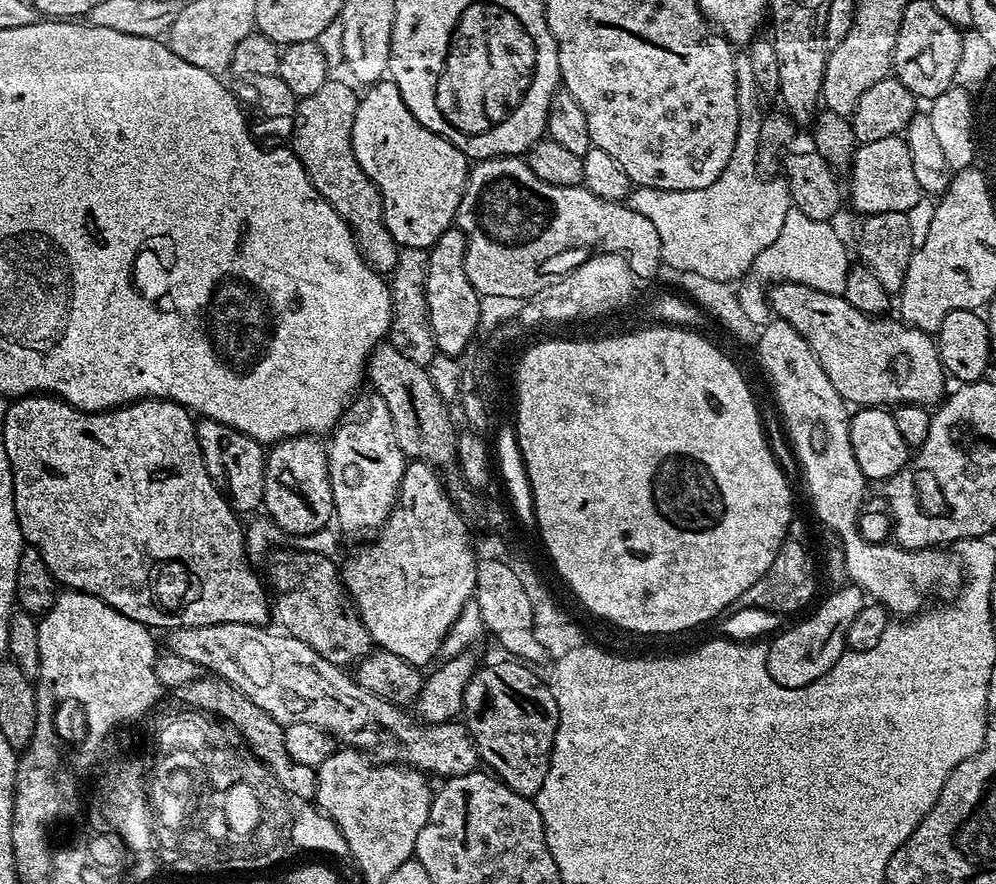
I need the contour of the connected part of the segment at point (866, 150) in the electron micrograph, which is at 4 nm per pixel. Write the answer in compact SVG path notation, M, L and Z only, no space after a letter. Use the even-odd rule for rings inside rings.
M903 135L890 138L878 138L878 142L861 144L852 154L850 173L852 177L846 180L846 196L852 199L852 204L865 217L882 214L884 211L908 213L922 197L922 189L918 186L918 178L914 178L914 162L910 162L910 150Z

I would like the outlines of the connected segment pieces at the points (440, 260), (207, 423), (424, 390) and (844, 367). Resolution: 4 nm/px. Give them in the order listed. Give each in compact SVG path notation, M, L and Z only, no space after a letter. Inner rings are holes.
M458 227L448 228L438 242L428 249L426 270L426 306L430 318L430 330L434 330L437 353L460 358L472 344L479 326L480 293L470 286L466 278L466 238Z
M203 418L196 420L196 437L202 450L202 462L206 462L206 470L214 486L226 498L232 511L245 514L259 509L264 502L265 445L242 434L242 430L234 430L234 426Z
M391 342L377 344L366 365L367 383L372 383L375 395L386 402L390 419L394 421L394 438L409 461L420 460L431 468L445 470L456 463L456 437L458 427L452 421L450 406L434 390L427 367L410 362Z
M777 283L767 293L767 302L779 319L787 320L790 326L794 326L794 330L798 330L798 334L802 334L802 338L806 338L822 370L826 370L826 378L830 378L834 390L838 390L838 394L849 405L865 408L902 404L932 406L945 395L944 363L940 360L937 341L929 333L912 328L899 318L888 320L879 316L867 316L862 314L862 310L854 310L854 306L850 306L843 295L822 293L802 284Z

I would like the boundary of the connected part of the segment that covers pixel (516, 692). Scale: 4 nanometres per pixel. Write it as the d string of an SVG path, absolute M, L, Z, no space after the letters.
M515 658L503 659L485 668L484 665L477 667L464 691L462 720L474 738L483 767L496 779L510 786L510 790L534 798L538 790L542 790L542 782L546 782L546 770L550 770L552 747L558 730L558 706L554 702L551 687L545 681L543 684L527 663Z

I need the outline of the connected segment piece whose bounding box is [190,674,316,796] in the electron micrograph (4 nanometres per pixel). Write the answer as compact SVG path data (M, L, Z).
M204 674L193 680L190 691L192 691L193 705L206 710L208 716L223 721L229 728L235 729L243 743L255 746L257 752L264 756L273 768L276 768L277 776L280 776L288 788L299 792L301 796L316 794L316 769L296 764L290 758L290 754L286 754L284 725L270 718L270 714L266 714L262 706L254 706L254 702L250 702L250 698L242 694L242 690L238 690L233 684L215 674Z

